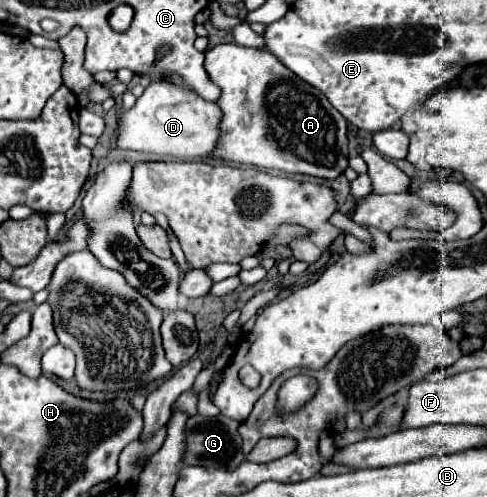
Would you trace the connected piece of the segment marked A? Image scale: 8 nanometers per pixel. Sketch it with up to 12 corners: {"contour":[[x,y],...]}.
{"contour":[[217,44],[213,158],[335,178],[347,120],[269,50]]}

